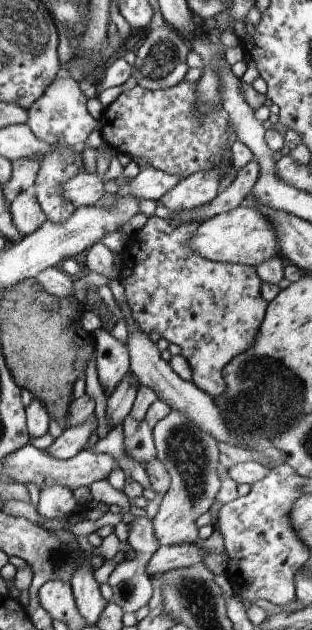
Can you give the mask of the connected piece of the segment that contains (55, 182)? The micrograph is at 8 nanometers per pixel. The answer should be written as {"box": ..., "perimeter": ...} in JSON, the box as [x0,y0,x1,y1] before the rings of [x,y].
{"box":[33,146,84,222],"perimeter":[[[60,146],[50,150],[39,163],[39,172],[33,186],[33,192],[39,201],[40,207],[44,210],[48,220],[61,222],[65,220],[74,210],[73,201],[66,199],[63,194],[63,185],[84,169],[84,158],[82,154],[75,152],[73,146]]]}

